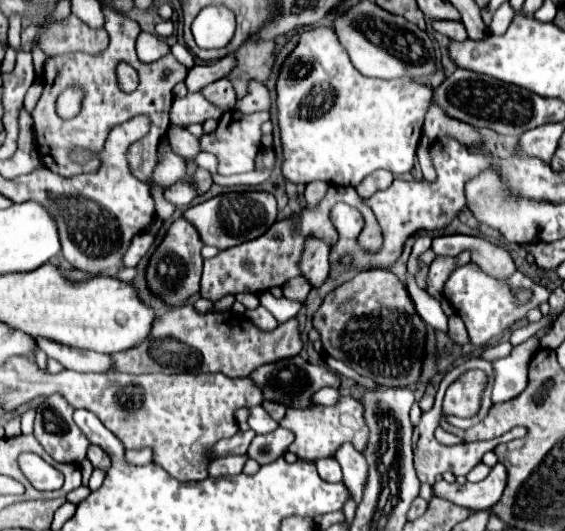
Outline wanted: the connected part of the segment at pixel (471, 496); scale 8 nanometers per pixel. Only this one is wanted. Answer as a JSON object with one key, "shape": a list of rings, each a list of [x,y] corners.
{"shape":[[[498,463],[496,467],[492,467],[490,475],[480,483],[458,485],[458,483],[438,481],[434,485],[434,495],[448,499],[460,507],[468,507],[472,511],[480,511],[480,509],[488,511],[500,501],[506,487],[506,479],[508,479],[508,471],[502,463]]]}

